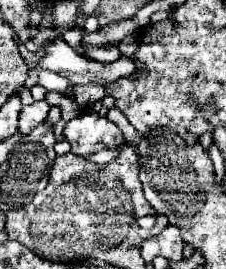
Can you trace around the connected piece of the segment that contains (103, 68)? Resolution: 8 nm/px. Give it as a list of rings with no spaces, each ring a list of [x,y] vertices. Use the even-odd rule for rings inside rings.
[[[58,38],[44,50],[46,50],[46,56],[40,58],[40,62],[30,72],[30,76],[24,84],[29,90],[38,83],[40,70],[56,72],[56,74],[68,78],[72,84],[90,84],[92,82],[98,86],[112,84],[118,78],[126,78],[136,72],[136,66],[130,58],[122,56],[112,64],[100,64],[96,60],[78,56],[62,38]]]

